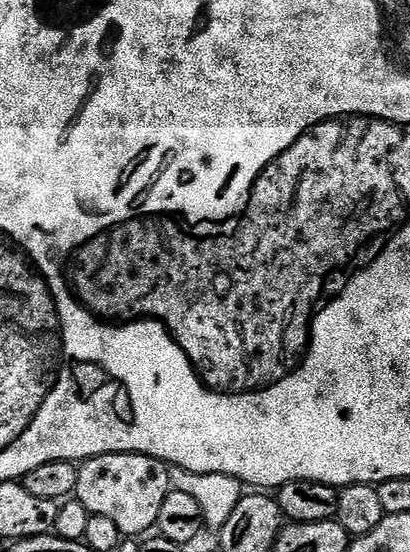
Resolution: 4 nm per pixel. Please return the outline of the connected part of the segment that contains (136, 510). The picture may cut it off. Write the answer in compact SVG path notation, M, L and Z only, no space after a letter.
M102 454L79 466L74 497L91 514L113 520L123 535L143 536L156 529L161 504L172 488L171 470L161 460L144 454Z

